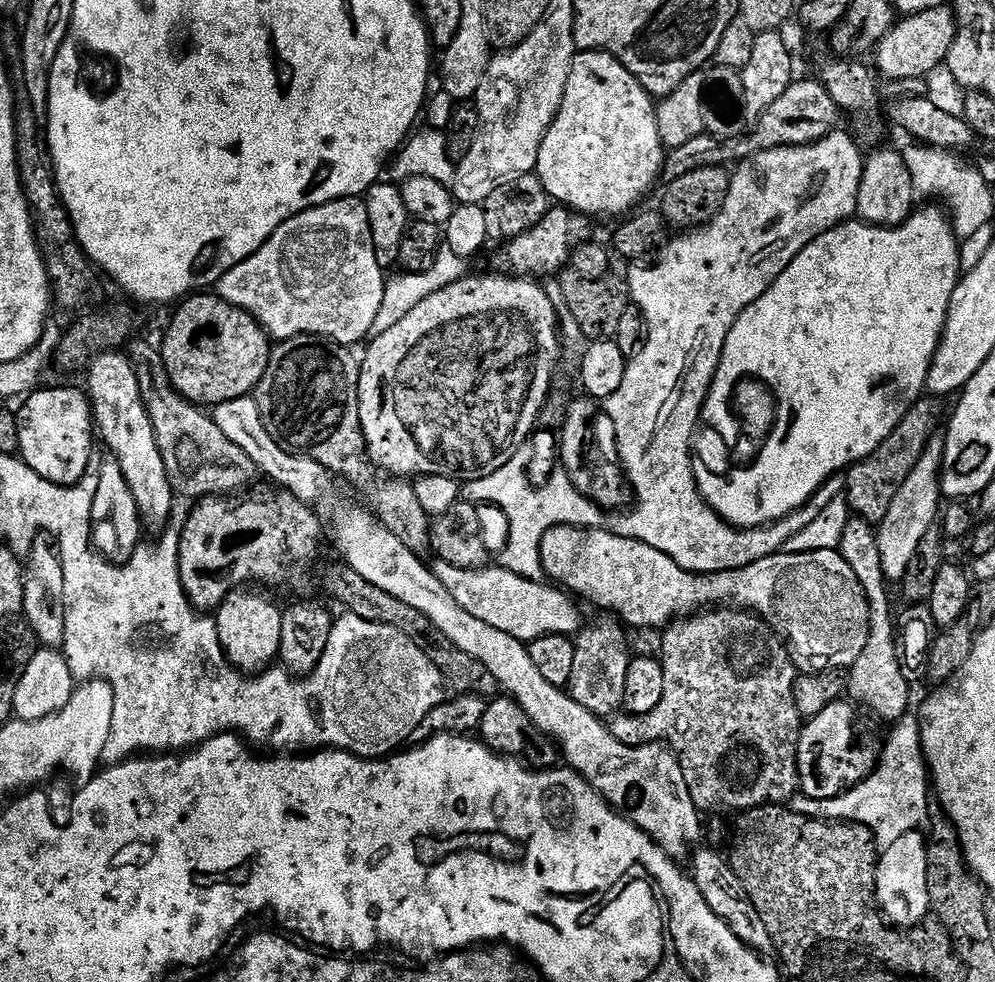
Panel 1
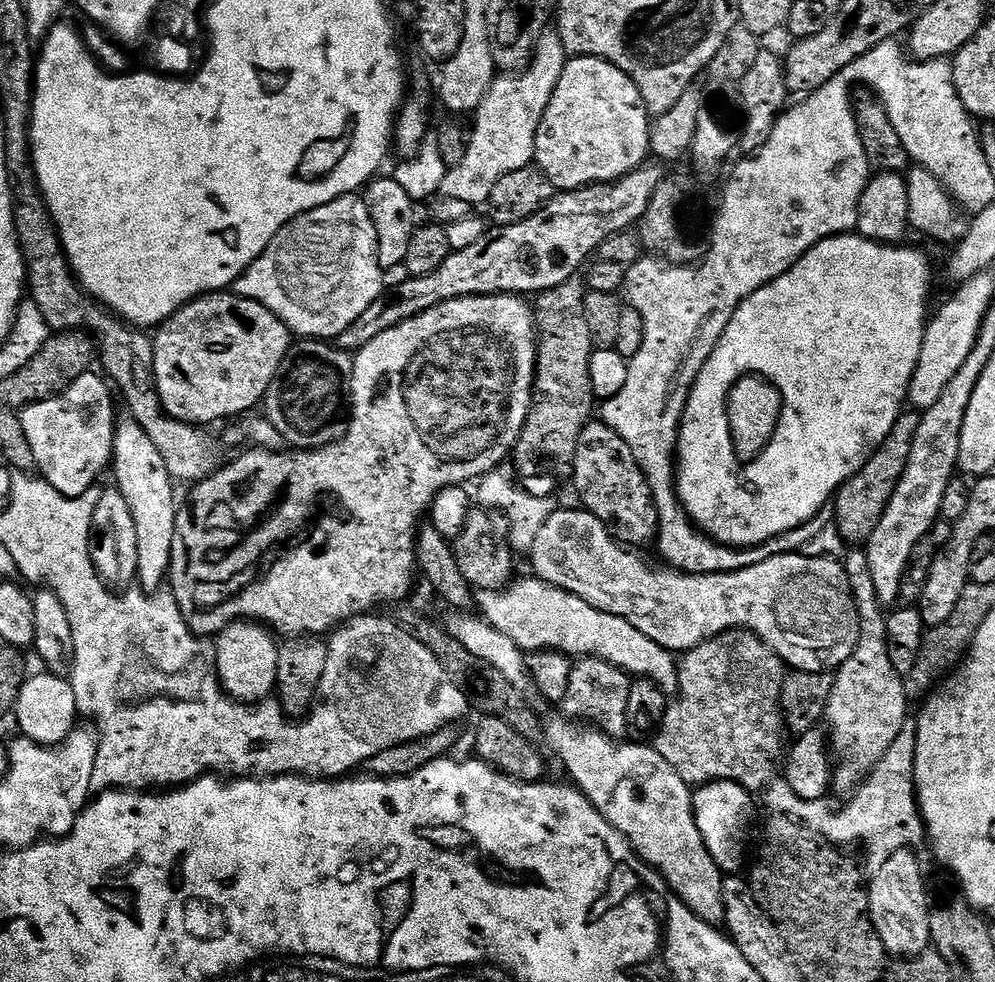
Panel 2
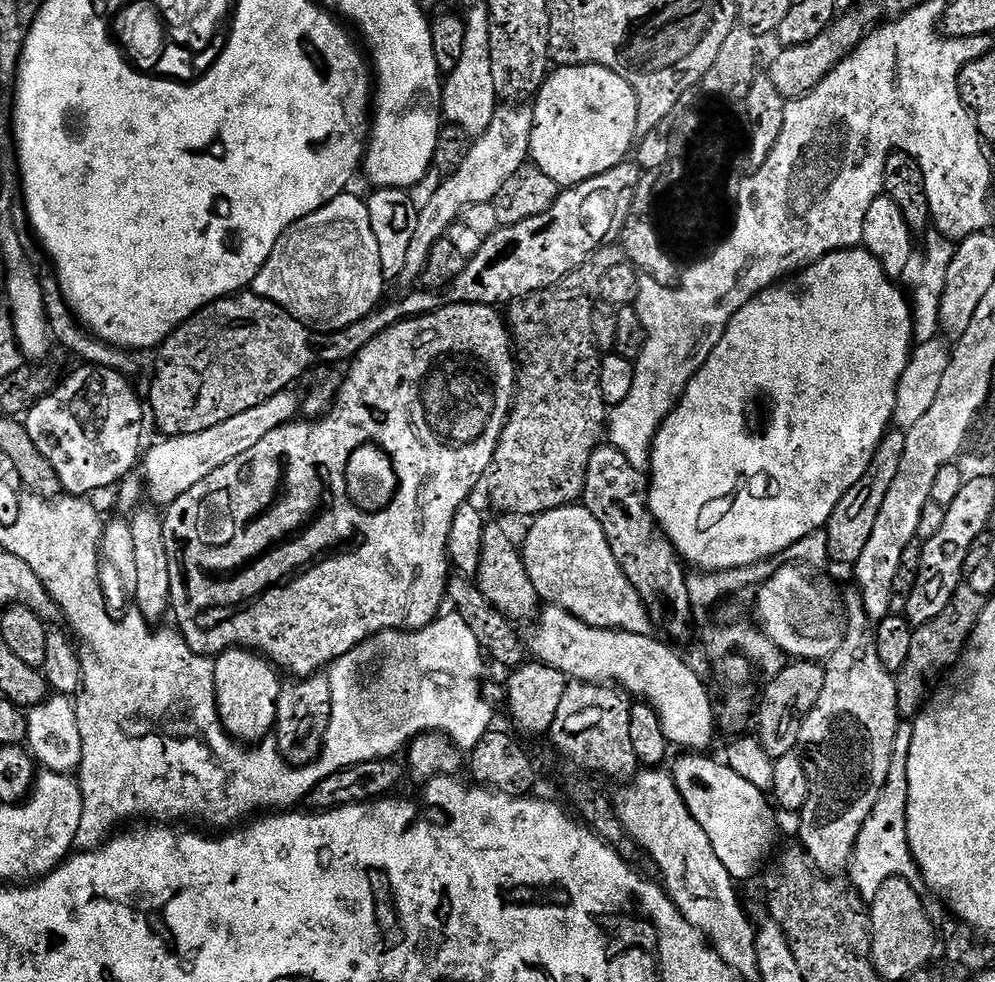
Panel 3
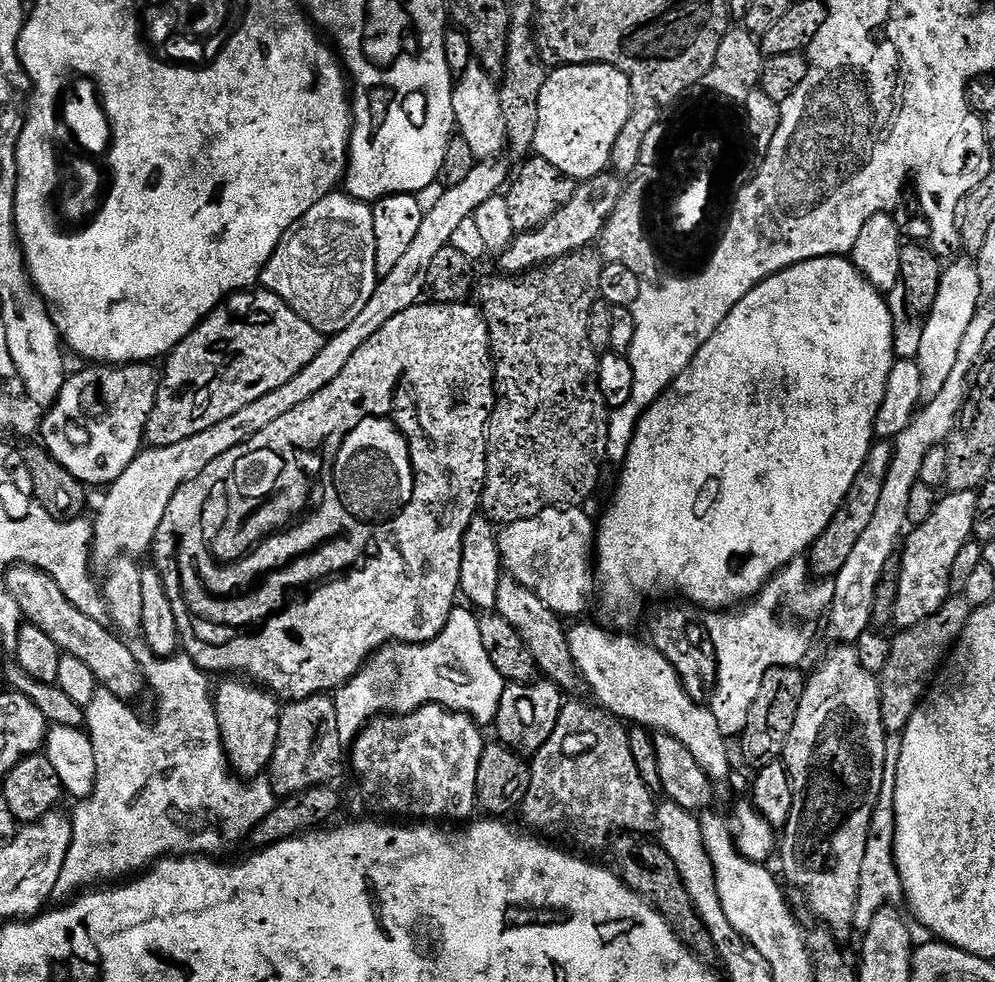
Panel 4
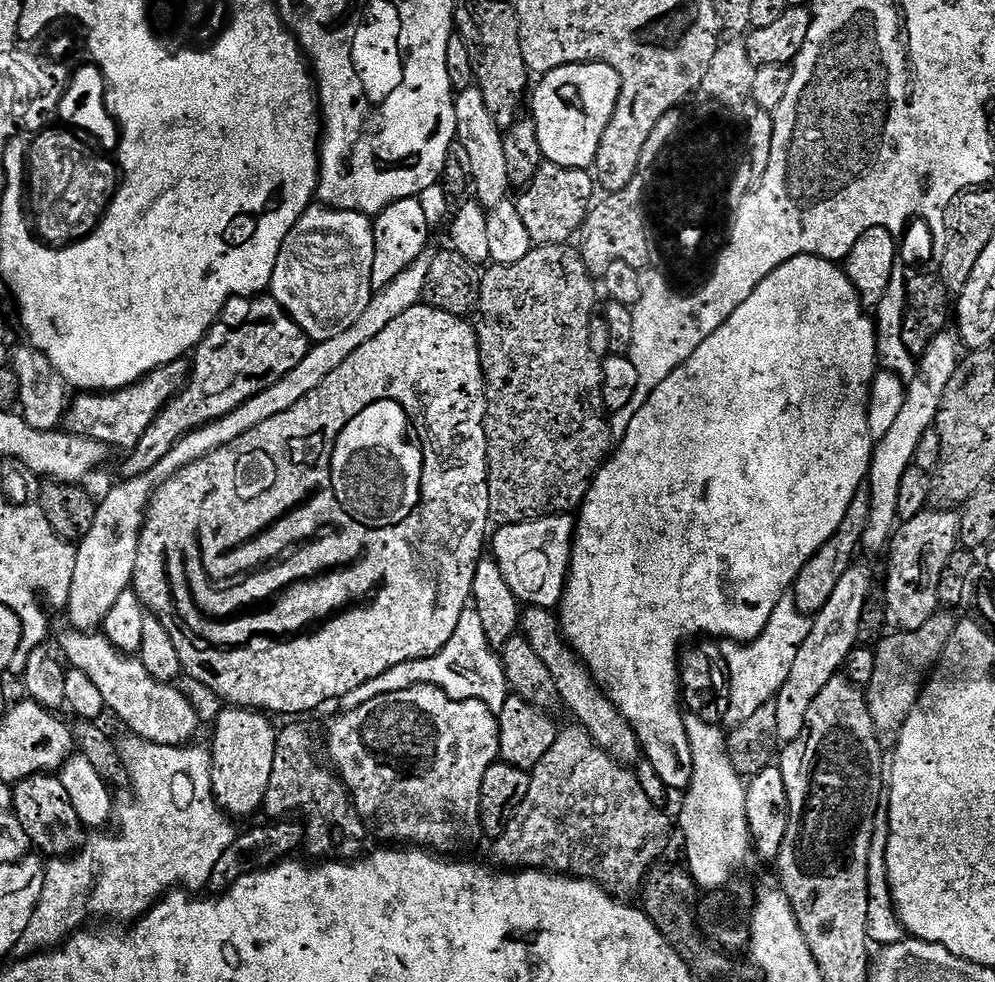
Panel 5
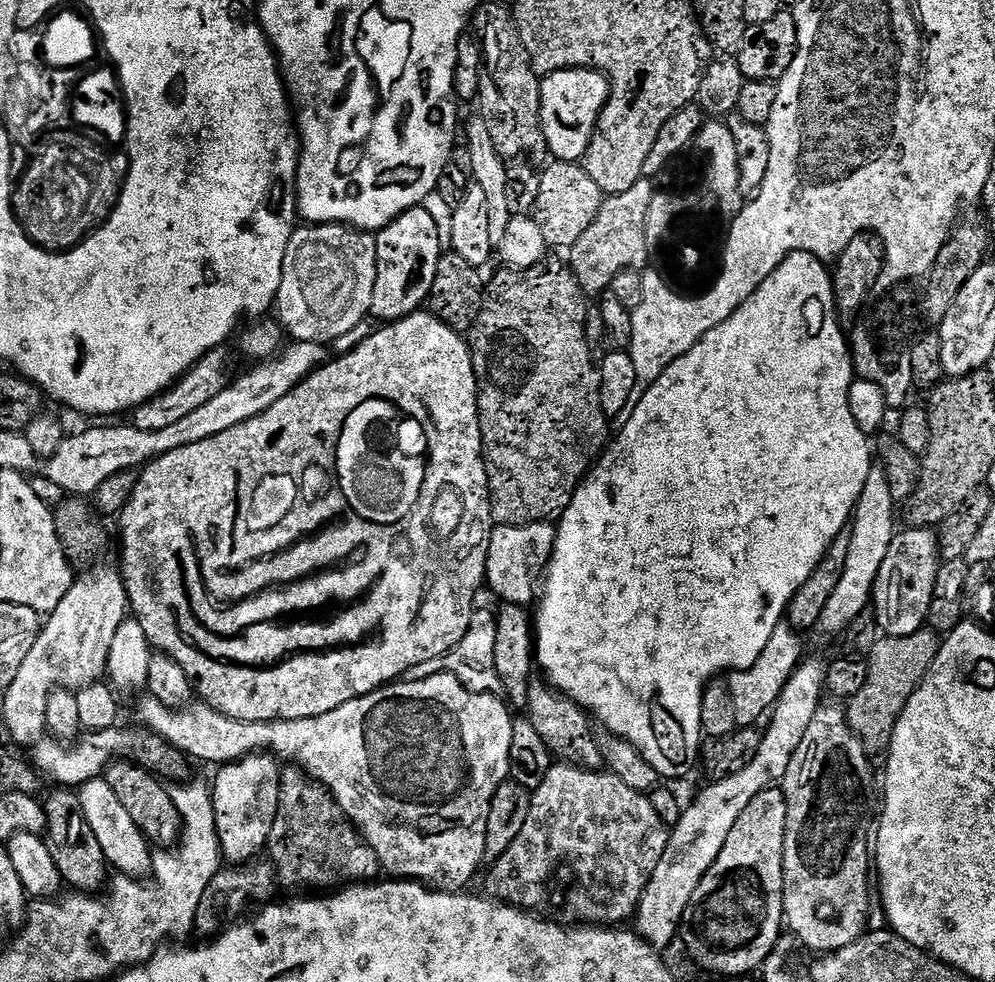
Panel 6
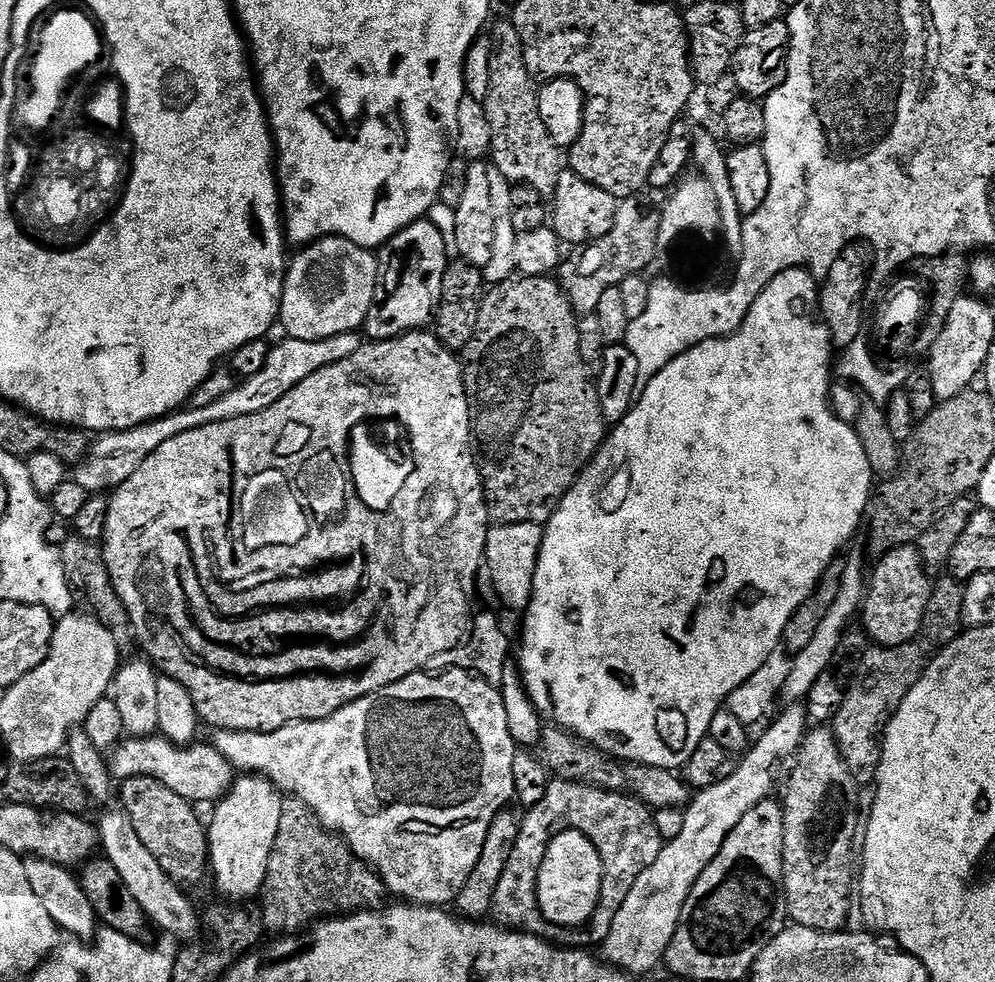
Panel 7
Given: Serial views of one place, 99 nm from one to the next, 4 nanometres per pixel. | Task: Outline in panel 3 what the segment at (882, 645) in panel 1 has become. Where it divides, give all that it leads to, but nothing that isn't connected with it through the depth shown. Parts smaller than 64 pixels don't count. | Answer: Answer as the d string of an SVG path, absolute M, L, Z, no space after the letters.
M849 586L848 589L845 587L842 595L846 613L842 644L823 665L824 681L818 694L818 702L802 722L800 731L804 769L808 779L808 797L799 811L798 841L804 847L801 848L803 855L811 860L813 868L829 878L839 877L847 869L854 846L858 842L858 834L866 818L870 818L870 810L874 810L882 794L882 786L886 786L894 738L902 723L898 710L896 678L878 659L874 621L866 614L860 590L855 586Z

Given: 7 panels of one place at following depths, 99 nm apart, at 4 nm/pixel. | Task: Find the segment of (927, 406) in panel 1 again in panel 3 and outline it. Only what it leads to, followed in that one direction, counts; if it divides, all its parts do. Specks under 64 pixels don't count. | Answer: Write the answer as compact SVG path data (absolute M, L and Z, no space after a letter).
M889 430L884 433L878 450L874 450L874 458L870 466L866 466L866 474L842 494L842 502L834 506L834 514L830 514L826 525L828 534L828 558L833 565L848 564L855 566L858 558L862 558L862 550L866 550L866 542L870 542L870 534L874 534L874 522L878 522L878 510L882 510L882 502L886 502L886 493L894 478L898 475L898 462L902 462L902 450L906 450L906 438L900 430Z

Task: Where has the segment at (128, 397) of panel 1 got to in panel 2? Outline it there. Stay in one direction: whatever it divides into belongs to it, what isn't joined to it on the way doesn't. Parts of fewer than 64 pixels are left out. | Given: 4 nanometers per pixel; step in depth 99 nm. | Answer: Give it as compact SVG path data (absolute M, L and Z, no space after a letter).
M129 414L121 415L117 419L110 468L111 471L116 471L114 487L121 492L123 498L126 498L131 517L134 518L135 535L138 537L135 583L149 594L159 592L168 580L178 499L176 500L176 492L172 489L174 481L166 470L166 462L162 462L162 454L158 454L146 430L142 430L142 426L138 426L138 422Z

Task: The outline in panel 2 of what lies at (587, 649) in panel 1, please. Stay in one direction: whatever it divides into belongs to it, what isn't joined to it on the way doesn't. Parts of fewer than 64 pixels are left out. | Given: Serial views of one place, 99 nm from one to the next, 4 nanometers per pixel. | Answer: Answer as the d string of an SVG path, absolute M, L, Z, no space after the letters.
M596 656L577 659L570 670L570 686L566 686L566 698L562 702L563 715L577 722L587 722L610 737L623 737L622 734L629 731L627 703L632 683L628 673L609 660L599 660Z

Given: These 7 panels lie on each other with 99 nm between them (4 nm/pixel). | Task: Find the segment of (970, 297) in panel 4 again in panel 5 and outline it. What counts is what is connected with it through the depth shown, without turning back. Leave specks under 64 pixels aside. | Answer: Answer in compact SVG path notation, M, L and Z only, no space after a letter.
M945 330L933 338L924 355L919 357L914 378L907 381L906 402L902 402L902 410L894 422L894 427L887 432L886 438L875 441L872 465L868 468L866 481L866 491L870 498L870 516L866 522L866 534L862 545L865 553L883 553L889 547L898 527L898 490L901 489L903 475L914 464L916 447L922 439L922 434L926 434L926 430L935 425L942 398L946 394L946 386L950 386L950 378L954 378L961 359L962 345L955 331Z

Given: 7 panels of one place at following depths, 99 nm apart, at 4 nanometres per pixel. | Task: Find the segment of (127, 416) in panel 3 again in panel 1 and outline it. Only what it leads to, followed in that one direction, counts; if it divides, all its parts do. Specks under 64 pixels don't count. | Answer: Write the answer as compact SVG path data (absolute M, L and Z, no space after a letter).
M44 388L33 391L16 412L19 457L34 474L59 485L78 483L94 455L94 417L85 393L76 388Z

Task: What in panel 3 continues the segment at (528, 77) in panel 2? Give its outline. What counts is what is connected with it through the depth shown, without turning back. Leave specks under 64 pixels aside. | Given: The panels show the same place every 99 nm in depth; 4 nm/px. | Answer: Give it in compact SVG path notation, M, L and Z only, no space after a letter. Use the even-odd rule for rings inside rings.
M501 103L496 109L493 121L480 136L471 141L471 148L466 160L454 174L443 177L434 198L427 206L422 206L416 213L414 239L410 241L410 250L406 253L404 268L399 279L419 281L420 271L424 269L426 258L433 245L445 239L450 225L457 223L460 211L465 204L490 202L498 190L523 164L529 163L530 134L532 133L532 109L519 103ZM525 107L525 108L524 108Z

